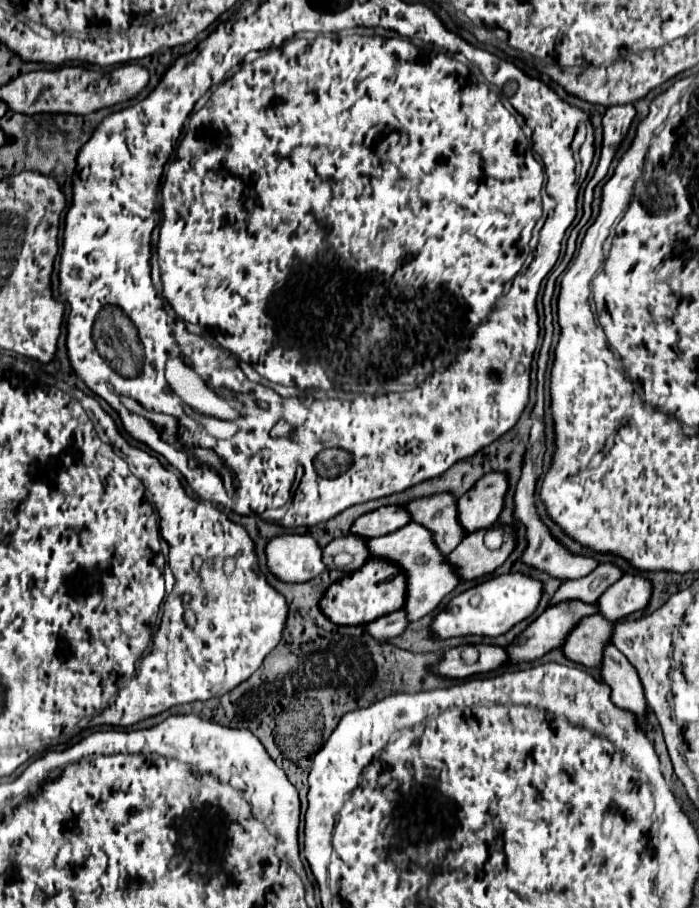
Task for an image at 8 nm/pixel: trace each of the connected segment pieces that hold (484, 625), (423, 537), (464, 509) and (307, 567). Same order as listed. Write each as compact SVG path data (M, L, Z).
M514 571L506 575L498 575L478 583L476 587L456 595L446 609L442 609L432 625L436 637L460 637L460 635L486 635L498 637L510 631L516 623L528 619L542 599L542 581L534 579L526 573Z
M412 521L394 533L370 539L368 547L374 557L390 559L406 571L408 593L406 593L404 609L406 609L410 621L416 621L416 619L428 615L430 611L434 611L442 603L442 599L462 583L458 569L452 563L448 563L446 555L442 555L438 551L438 545L434 543L434 535L430 535L430 531L426 531L426 527L422 527L420 523Z
M490 471L476 481L476 485L458 499L458 519L462 527L472 533L496 525L504 511L508 493L508 473Z
M280 535L266 545L270 571L286 583L304 583L328 567L322 561L322 547L310 535Z

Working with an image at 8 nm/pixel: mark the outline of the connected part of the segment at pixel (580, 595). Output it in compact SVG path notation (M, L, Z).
M600 563L592 573L588 573L582 579L564 581L550 603L560 603L560 601L568 601L568 599L582 599L586 603L596 603L598 597L608 587L612 587L622 575L624 575L624 571L620 567L616 567L614 563Z

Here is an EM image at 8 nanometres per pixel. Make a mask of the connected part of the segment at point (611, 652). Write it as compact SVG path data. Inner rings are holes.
M608 645L604 649L602 679L612 689L612 695L610 695L612 703L624 711L634 713L638 719L638 725L646 729L648 701L644 695L644 687L634 667L630 667L630 661L614 645Z

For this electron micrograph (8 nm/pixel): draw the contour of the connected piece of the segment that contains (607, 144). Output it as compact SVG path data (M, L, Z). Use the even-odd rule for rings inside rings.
M614 105L614 107L608 107L608 111L606 111L606 115L604 115L604 119L602 119L602 125L604 125L602 155L600 155L600 161L598 161L598 169L596 169L594 177L590 179L590 183L587 184L584 191L583 216L579 223L573 228L568 238L563 260L558 268L554 270L560 271L560 275L567 269L567 266L572 261L580 230L585 226L592 215L594 187L606 177L608 167L610 167L610 161L612 161L612 157L616 155L616 151L618 151L618 147L622 145L622 141L626 139L626 135L628 135L628 131L630 131L630 125L632 125L634 117L636 117L634 105Z

